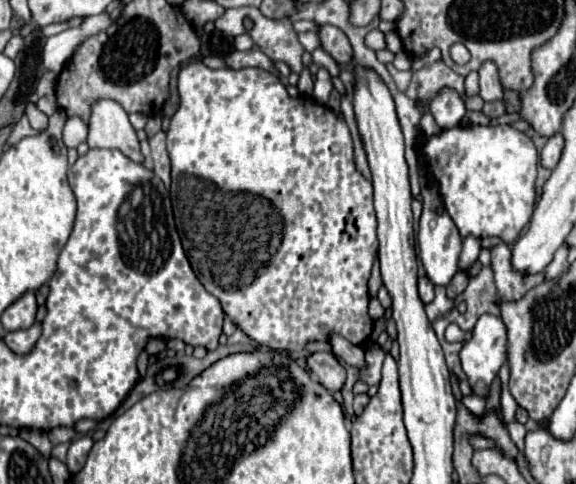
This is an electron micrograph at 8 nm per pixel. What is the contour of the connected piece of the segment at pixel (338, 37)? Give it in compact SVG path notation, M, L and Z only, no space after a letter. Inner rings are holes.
M319 26L319 42L325 52L329 52L337 64L349 64L353 58L351 44L347 36L335 26Z

